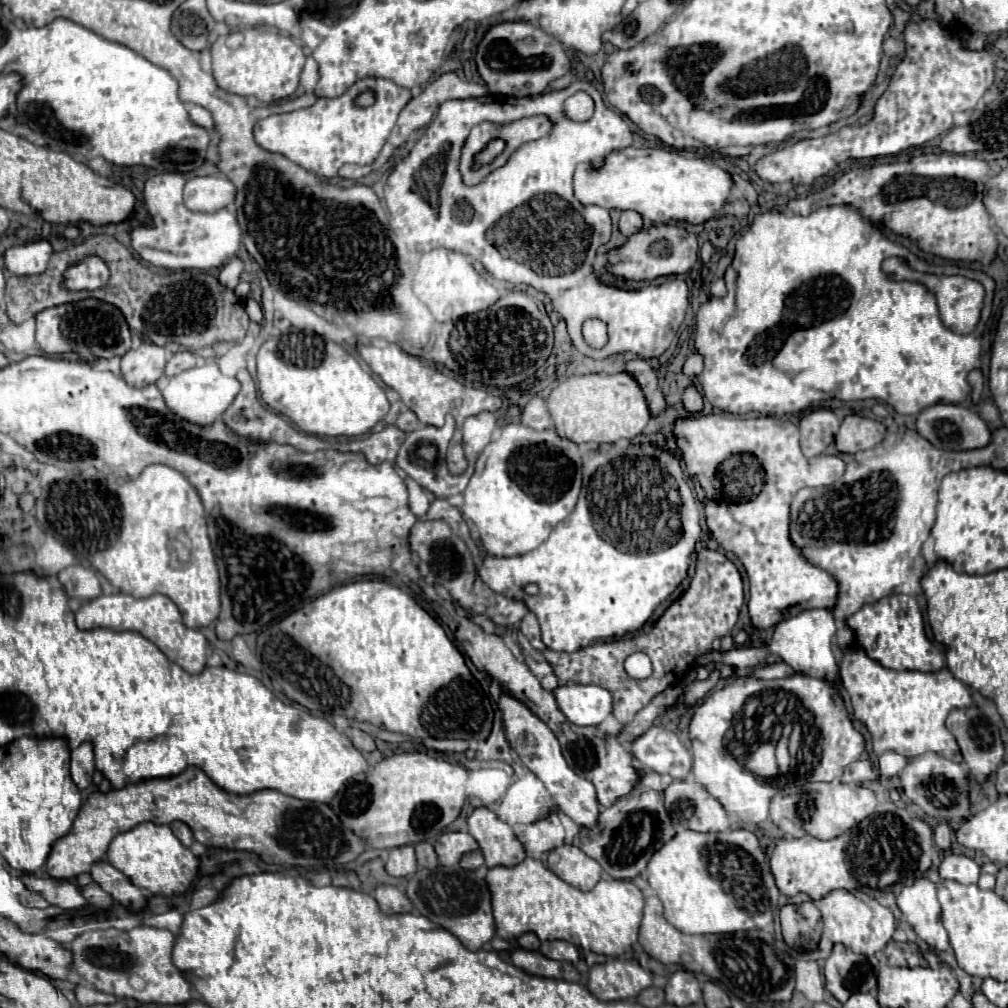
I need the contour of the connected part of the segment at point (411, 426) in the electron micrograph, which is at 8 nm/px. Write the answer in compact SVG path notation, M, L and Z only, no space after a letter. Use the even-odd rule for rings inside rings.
M404 410L404 412L398 416L396 426L398 426L400 430L404 430L404 432L412 432L412 430L418 430L422 424L420 424L420 420L416 418L416 414L414 414L412 410Z

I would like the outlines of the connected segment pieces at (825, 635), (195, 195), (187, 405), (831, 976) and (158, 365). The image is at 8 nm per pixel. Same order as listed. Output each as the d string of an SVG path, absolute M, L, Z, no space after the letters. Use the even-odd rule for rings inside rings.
M804 610L794 618L788 618L774 628L774 636L770 642L770 652L778 654L794 672L808 674L822 680L836 680L838 666L832 652L832 636L836 634L836 622L830 610Z
M222 174L190 178L184 186L184 204L192 212L216 212L236 198L236 186Z
M206 362L202 366L184 370L178 376L172 376L168 386L162 390L162 396L166 406L180 418L198 426L208 426L226 412L226 408L234 402L238 392L240 392L240 382L236 378L224 376L216 362Z
M836 944L832 956L824 964L824 976L826 990L844 1004L872 976L872 966L866 956Z
M142 342L136 350L128 350L122 356L122 374L130 386L148 386L154 384L166 364L166 350L162 346Z

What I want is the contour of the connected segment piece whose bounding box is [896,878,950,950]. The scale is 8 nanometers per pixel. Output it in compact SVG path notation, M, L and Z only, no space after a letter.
M920 878L912 886L906 886L896 902L920 940L936 950L948 950L950 944L946 928L940 922L936 886L928 878Z

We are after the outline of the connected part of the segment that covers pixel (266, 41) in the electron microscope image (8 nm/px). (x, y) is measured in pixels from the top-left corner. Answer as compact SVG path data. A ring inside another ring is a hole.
M256 28L242 30L242 44L238 48L228 48L224 40L218 40L212 46L212 72L218 86L230 94L238 96L256 96L258 100L270 104L282 98L292 96L298 88L300 70L304 68L302 48L276 32L262 32Z

